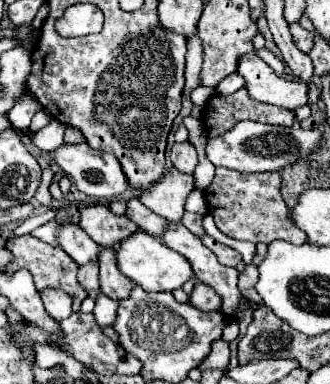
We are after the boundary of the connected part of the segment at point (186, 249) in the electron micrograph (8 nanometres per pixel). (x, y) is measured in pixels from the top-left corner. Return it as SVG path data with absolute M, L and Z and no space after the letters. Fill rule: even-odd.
M167 222L167 230L161 234L161 242L163 242L165 246L169 246L171 250L183 254L183 256L191 262L197 280L209 284L209 286L223 298L221 312L225 312L227 316L233 316L233 314L235 314L235 306L243 300L243 296L241 296L241 292L239 292L239 288L237 288L237 276L239 276L239 272L237 272L235 268L225 268L223 264L219 264L217 258L213 256L213 252L209 252L209 250L203 246L201 238L197 238L195 234L191 234L183 224Z

